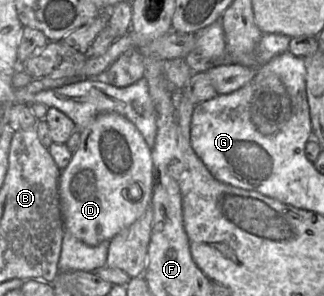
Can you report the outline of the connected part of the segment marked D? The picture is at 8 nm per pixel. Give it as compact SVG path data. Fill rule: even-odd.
M114 112L103 113L81 130L80 145L59 178L65 230L89 246L111 240L144 214L152 194L151 148L131 121Z

